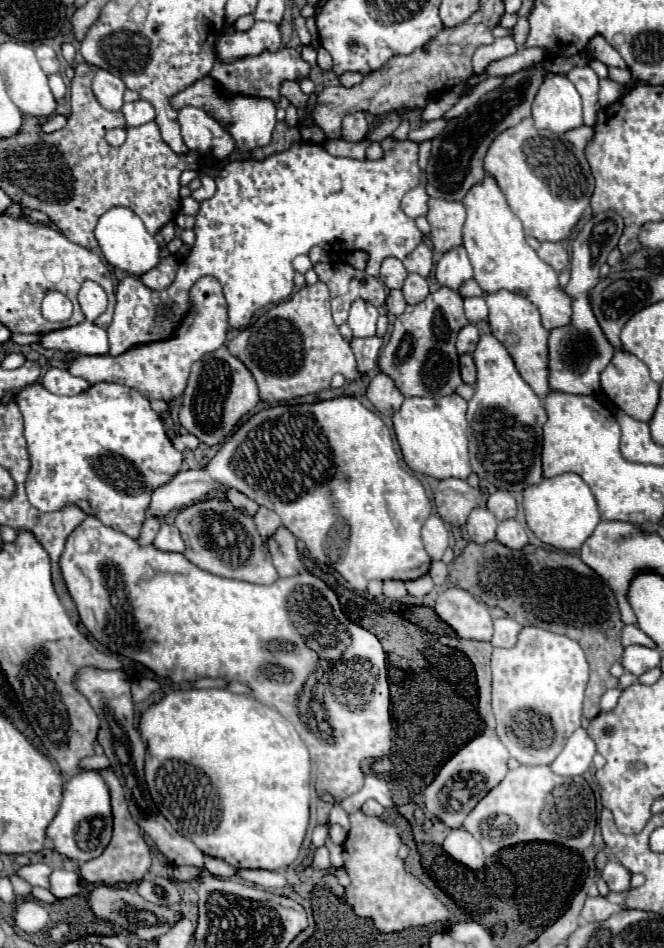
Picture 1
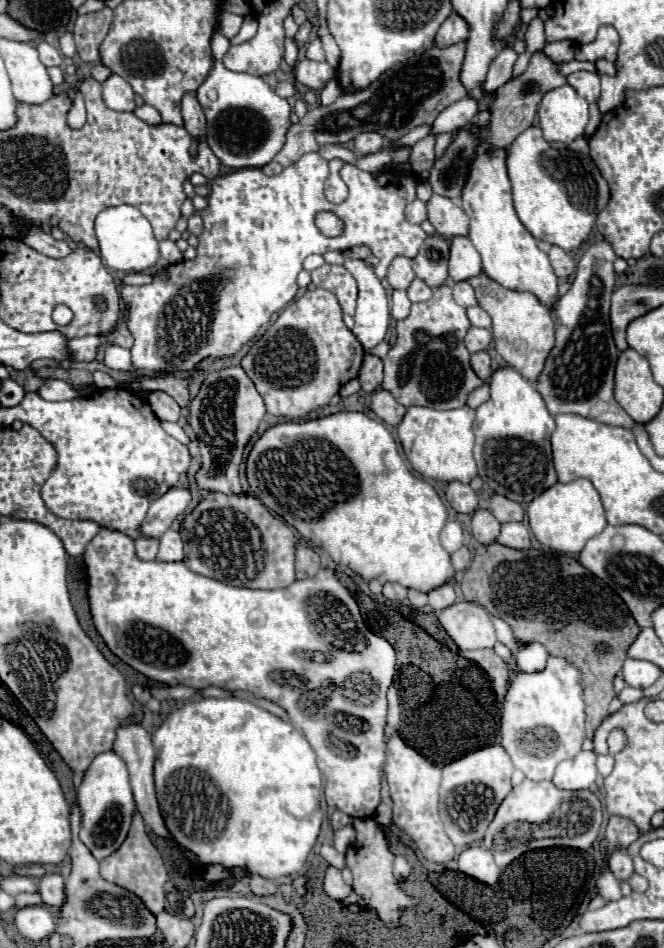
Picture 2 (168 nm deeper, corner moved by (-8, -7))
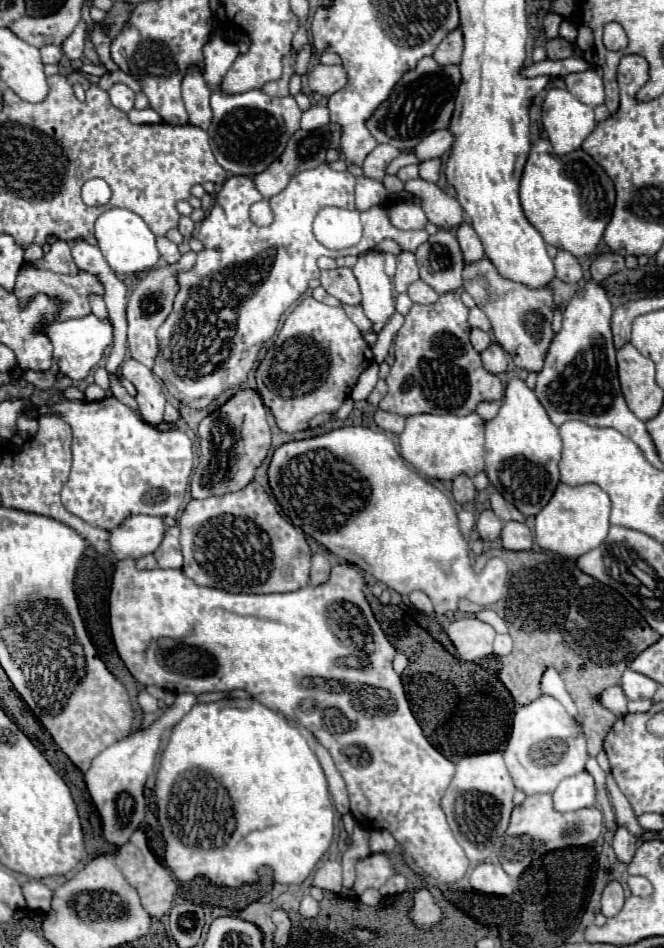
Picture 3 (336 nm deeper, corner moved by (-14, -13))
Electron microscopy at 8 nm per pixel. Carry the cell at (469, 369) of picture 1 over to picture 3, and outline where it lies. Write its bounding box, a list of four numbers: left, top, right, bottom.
[480,343,508,373]

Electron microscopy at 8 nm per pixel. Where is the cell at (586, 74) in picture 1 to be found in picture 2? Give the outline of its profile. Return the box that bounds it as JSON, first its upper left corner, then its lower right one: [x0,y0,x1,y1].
[568,71,600,103]

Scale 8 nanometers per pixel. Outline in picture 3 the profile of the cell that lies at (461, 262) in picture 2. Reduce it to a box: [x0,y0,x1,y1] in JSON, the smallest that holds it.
[456,223,484,263]

